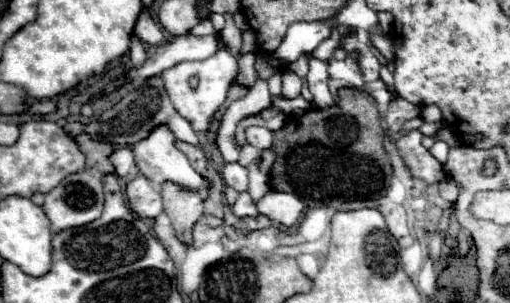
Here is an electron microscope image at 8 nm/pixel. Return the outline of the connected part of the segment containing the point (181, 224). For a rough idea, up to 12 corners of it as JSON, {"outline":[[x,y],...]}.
{"outline":[[175,183],[161,189],[181,243],[191,245],[191,229],[203,217],[203,199]]}

